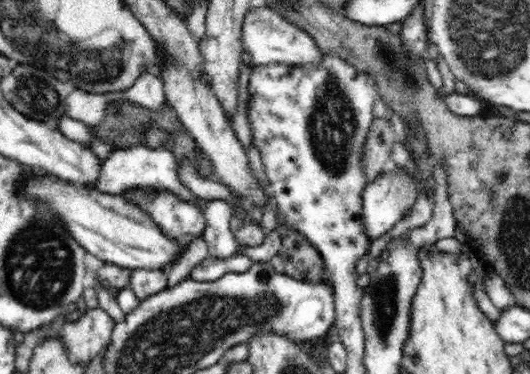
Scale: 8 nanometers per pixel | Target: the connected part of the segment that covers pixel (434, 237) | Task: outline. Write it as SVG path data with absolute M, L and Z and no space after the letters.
M433 164L435 167L432 181L434 192L432 217L425 225L411 229L407 237L407 242L411 242L411 246L416 248L425 244L435 244L439 239L455 237L455 227L458 225L449 201L445 168L441 164Z

